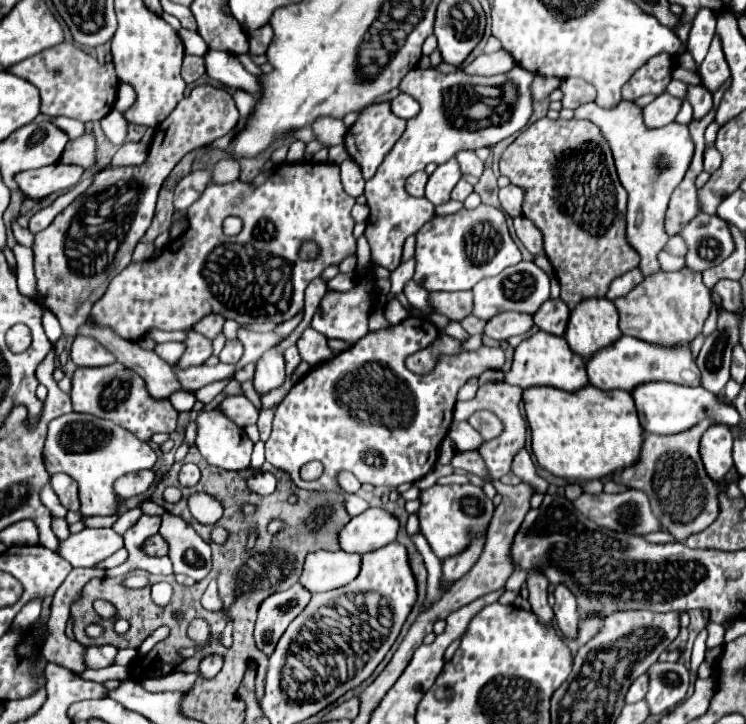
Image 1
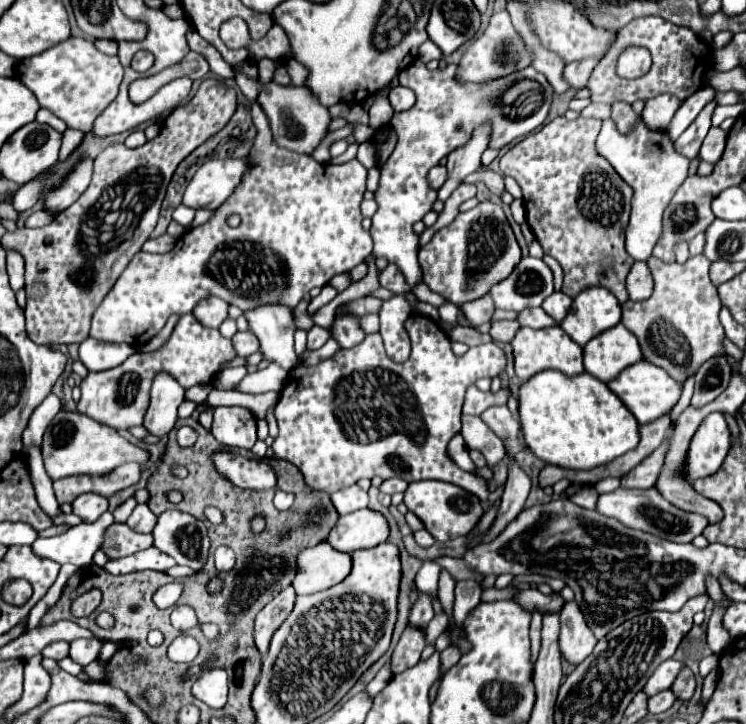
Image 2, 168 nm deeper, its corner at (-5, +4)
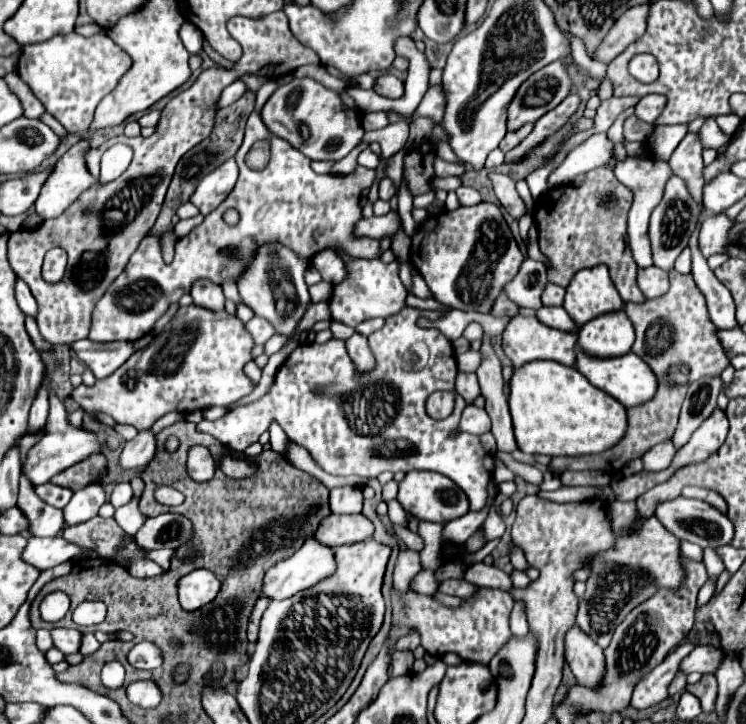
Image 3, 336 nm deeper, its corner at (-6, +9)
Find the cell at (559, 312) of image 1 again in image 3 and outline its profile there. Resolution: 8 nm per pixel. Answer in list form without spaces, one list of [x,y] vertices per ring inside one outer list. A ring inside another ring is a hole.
[[[548,283],[546,289],[544,289],[544,293],[542,293],[542,303],[544,303],[544,305],[562,307],[564,295],[566,295],[566,289],[564,289],[564,287],[558,287],[558,285],[554,285],[554,283]]]

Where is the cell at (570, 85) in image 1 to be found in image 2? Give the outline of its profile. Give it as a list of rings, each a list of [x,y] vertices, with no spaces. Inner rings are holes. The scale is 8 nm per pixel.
[[[645,16],[635,18],[629,22],[621,32],[617,32],[617,40],[613,42],[609,54],[599,62],[599,66],[593,70],[589,78],[589,90],[591,90],[591,102],[627,102],[633,104],[635,100],[649,100],[659,94],[673,94],[681,102],[685,102],[691,94],[695,94],[705,84],[705,74],[713,68],[713,48],[697,36],[691,28],[677,26],[673,22],[665,22],[661,16]],[[629,46],[645,46],[653,56],[653,68],[647,76],[637,80],[625,80],[619,78],[615,72],[617,54]]]

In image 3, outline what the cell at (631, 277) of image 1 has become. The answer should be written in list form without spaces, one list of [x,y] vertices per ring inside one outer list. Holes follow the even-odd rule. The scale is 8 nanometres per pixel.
[[[654,265],[646,269],[638,269],[638,287],[646,295],[646,299],[660,297],[668,289],[668,273]]]

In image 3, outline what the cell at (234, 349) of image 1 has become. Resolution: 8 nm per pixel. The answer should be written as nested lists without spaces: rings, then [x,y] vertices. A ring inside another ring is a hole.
[[[252,317],[246,323],[246,329],[252,335],[252,339],[254,339],[256,345],[264,345],[274,335],[274,327],[266,319],[262,319],[262,317]]]

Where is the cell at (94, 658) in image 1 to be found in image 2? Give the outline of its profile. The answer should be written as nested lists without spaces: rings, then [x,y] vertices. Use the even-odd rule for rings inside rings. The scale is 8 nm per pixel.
[[[77,638],[73,642],[69,642],[69,656],[73,662],[85,666],[93,660],[97,660],[97,654],[99,654],[99,648],[101,648],[101,642],[97,638]]]

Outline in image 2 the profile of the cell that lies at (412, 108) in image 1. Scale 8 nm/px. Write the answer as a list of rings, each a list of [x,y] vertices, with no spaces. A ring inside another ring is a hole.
[[[395,86],[395,88],[389,90],[389,102],[391,102],[395,112],[403,112],[403,110],[409,110],[415,104],[415,94],[409,88]]]

